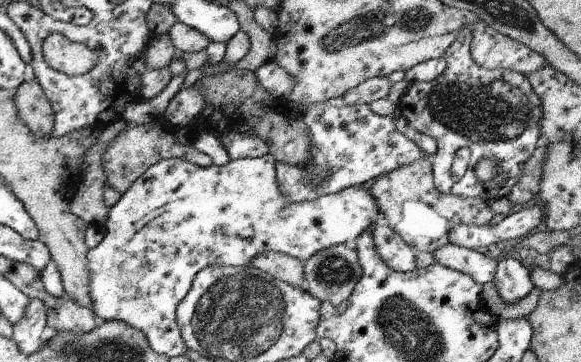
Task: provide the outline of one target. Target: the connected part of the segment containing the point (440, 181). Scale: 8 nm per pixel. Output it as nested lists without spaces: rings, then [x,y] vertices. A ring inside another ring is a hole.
[[[465,25],[449,49],[443,53],[443,57],[447,59],[445,71],[433,81],[410,82],[397,108],[411,127],[436,141],[437,151],[435,155],[429,156],[429,161],[437,191],[443,195],[479,198],[489,202],[507,197],[513,185],[519,181],[521,166],[527,159],[531,159],[540,144],[543,110],[541,100],[526,75],[512,69],[485,69],[471,59],[471,37],[471,29],[469,25]],[[484,157],[499,161],[499,170],[489,181],[479,181],[479,177],[475,175],[475,165]]]

